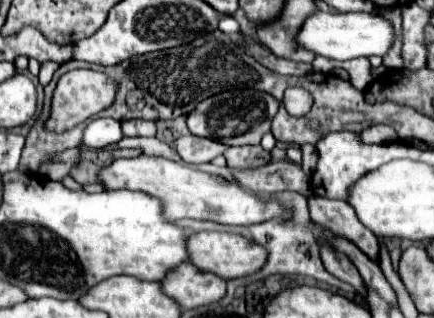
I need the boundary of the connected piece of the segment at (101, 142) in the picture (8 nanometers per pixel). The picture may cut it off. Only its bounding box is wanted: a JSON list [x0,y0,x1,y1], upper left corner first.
[83,118,123,148]

